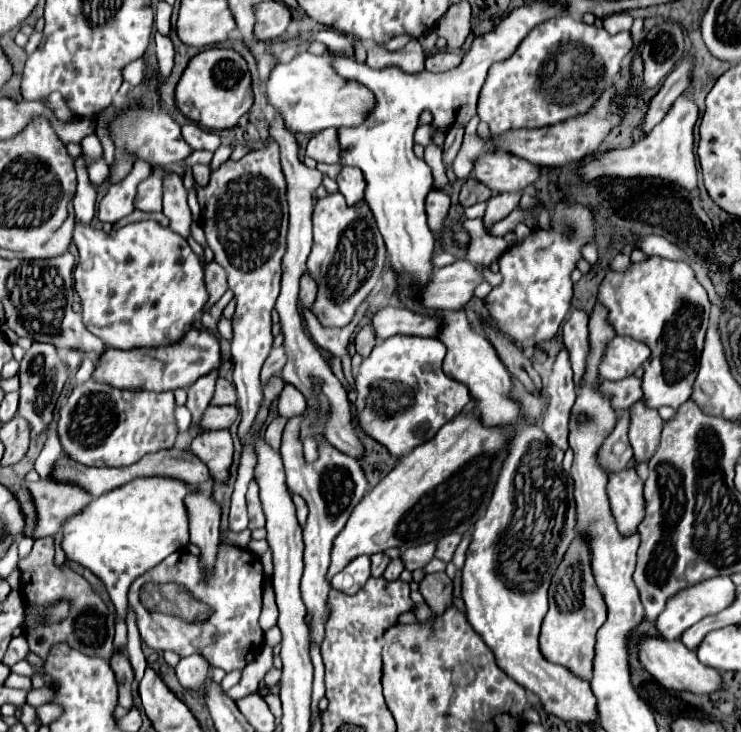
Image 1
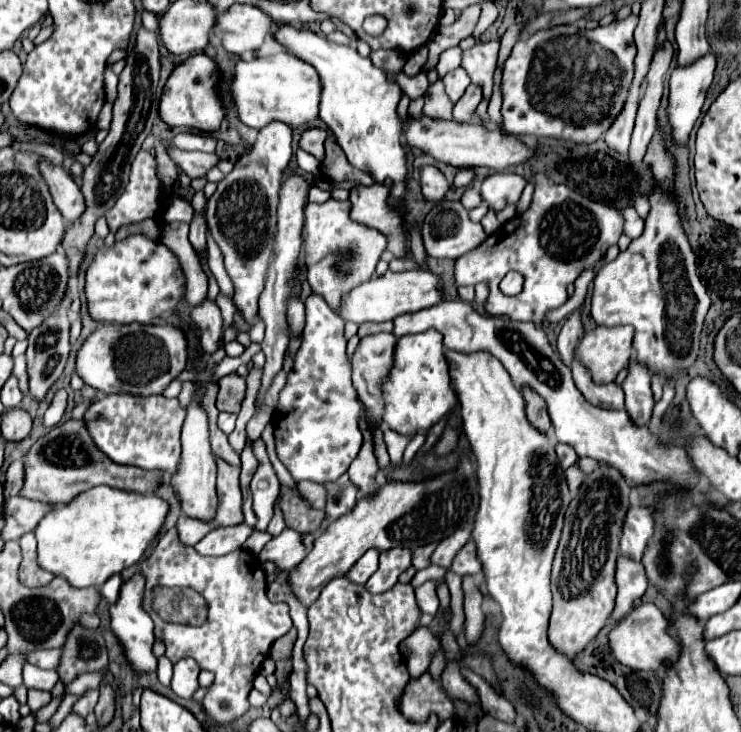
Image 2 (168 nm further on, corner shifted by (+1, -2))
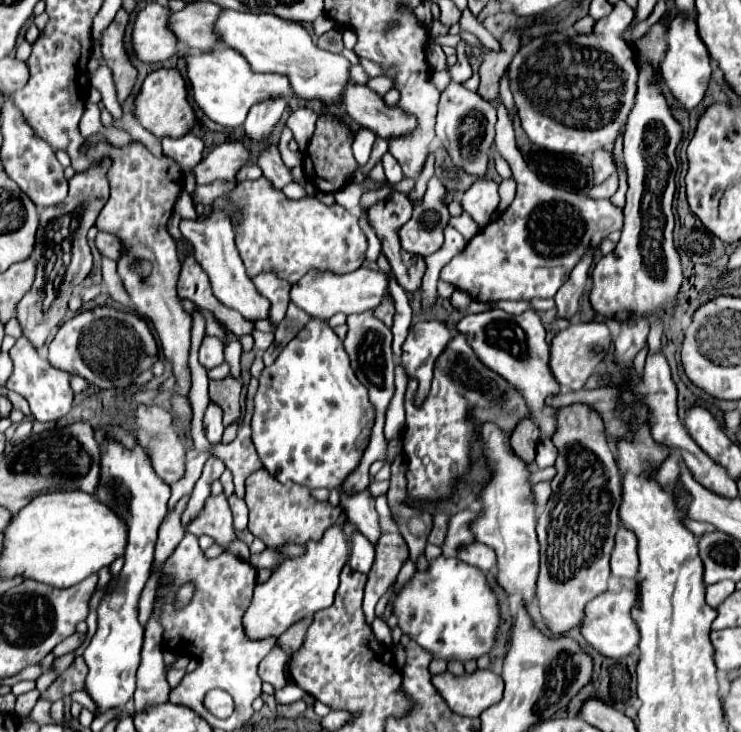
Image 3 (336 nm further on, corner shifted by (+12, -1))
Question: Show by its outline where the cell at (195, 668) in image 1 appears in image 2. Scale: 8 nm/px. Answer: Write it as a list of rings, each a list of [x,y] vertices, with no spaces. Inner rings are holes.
[[[181,659],[175,663],[175,673],[171,681],[171,689],[183,697],[191,699],[193,691],[197,689],[197,675],[199,675],[199,665],[195,659]]]

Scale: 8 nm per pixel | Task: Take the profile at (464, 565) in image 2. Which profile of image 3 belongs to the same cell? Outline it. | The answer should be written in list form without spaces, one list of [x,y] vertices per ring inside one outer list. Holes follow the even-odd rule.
[[[468,544],[464,548],[460,548],[458,552],[458,560],[460,562],[466,562],[470,566],[476,566],[478,570],[482,572],[488,572],[496,566],[496,556],[490,548],[484,548],[482,544]]]

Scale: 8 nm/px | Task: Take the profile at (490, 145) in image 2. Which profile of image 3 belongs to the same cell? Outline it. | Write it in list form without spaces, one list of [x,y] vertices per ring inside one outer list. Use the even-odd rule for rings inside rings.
[[[352,84],[352,88],[344,92],[344,108],[360,126],[372,130],[384,140],[408,136],[418,124],[414,114],[408,114],[396,106],[388,106],[382,96],[360,84]]]

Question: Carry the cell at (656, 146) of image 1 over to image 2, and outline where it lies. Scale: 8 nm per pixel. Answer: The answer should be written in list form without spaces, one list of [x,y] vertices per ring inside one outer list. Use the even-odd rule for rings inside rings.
[[[709,51],[703,57],[695,59],[695,63],[673,69],[671,79],[669,79],[669,123],[673,127],[673,139],[677,143],[687,143],[689,141],[689,133],[691,133],[697,117],[701,115],[701,107],[705,103],[707,89],[709,89],[709,85],[713,81],[715,67],[717,67],[715,53]]]

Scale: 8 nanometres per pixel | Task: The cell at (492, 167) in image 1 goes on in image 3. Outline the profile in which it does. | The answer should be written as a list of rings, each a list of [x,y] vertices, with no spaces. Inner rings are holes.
[[[478,178],[464,194],[462,208],[476,220],[478,226],[486,226],[492,220],[500,202],[498,184],[488,178]]]

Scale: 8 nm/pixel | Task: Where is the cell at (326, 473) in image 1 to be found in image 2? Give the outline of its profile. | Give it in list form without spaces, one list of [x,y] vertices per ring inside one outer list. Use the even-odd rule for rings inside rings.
[[[347,475],[339,477],[333,483],[327,483],[325,487],[327,487],[327,507],[325,507],[327,519],[323,521],[321,531],[327,529],[327,525],[333,523],[337,517],[349,513],[355,507],[357,497],[359,497],[359,491],[355,489],[355,485],[351,485]]]

